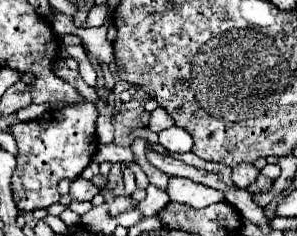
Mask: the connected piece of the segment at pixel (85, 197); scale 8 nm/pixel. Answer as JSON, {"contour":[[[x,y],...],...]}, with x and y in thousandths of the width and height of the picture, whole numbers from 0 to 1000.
{"contour":[[[259,750],[246,775],[239,775],[239,835],[259,843],[259,852],[306,852],[327,818],[333,818],[333,792],[320,792],[306,767],[279,758],[279,750]]]}

